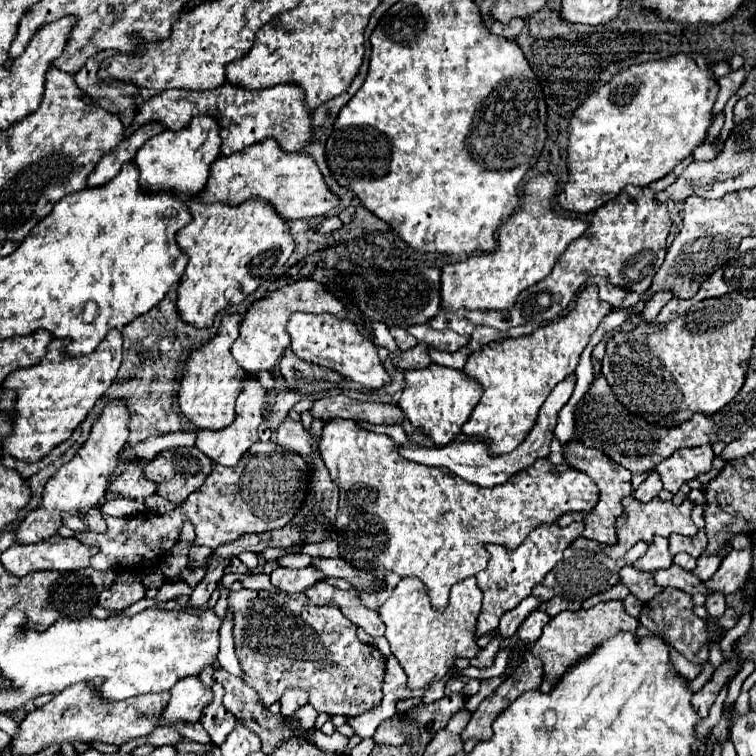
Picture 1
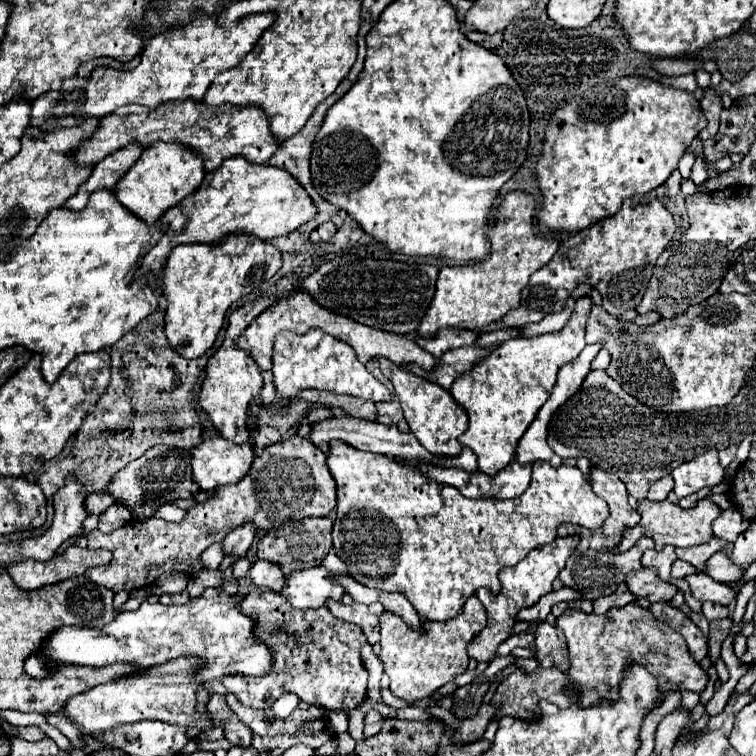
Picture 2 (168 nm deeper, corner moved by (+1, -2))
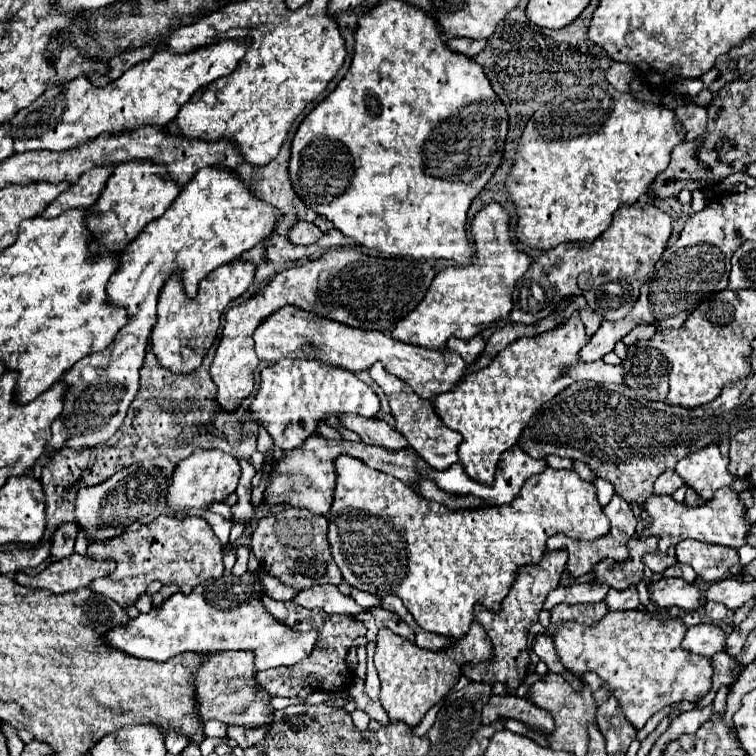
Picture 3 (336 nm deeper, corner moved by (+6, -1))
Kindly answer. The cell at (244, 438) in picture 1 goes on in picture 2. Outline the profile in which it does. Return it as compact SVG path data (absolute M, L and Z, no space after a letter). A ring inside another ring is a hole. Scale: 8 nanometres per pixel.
M249 428L249 440L243 444L243 446L237 446L235 442L215 434L207 440L203 440L199 446L195 446L191 450L191 456L193 456L193 476L195 476L195 482L201 486L201 490L205 492L211 492L215 490L217 486L223 486L223 484L233 484L233 482L239 482L243 478L243 474L249 470L255 454L253 454L253 442L255 442L255 436L257 436L257 428Z

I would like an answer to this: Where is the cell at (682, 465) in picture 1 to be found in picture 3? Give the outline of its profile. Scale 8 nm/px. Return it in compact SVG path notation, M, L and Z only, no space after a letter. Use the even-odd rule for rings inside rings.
M716 443L684 457L676 465L676 473L706 501L714 497L716 489L728 487L734 481L734 475L728 471L728 457L720 453Z

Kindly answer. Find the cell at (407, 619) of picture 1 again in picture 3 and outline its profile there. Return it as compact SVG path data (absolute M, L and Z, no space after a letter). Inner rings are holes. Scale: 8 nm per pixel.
M474 621L468 635L464 635L458 641L452 641L452 645L442 653L432 653L428 649L416 647L414 643L406 643L406 639L398 639L398 635L394 635L392 631L382 629L378 633L374 653L374 665L378 669L378 677L382 683L380 703L388 713L390 721L402 721L410 727L416 727L420 725L426 711L438 701L442 701L444 695L458 683L464 665L486 663L492 659L492 641L478 621Z

